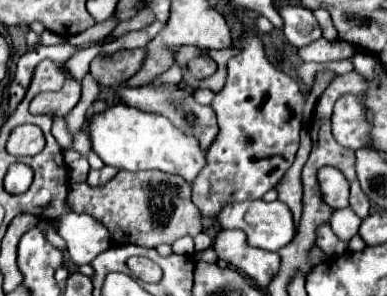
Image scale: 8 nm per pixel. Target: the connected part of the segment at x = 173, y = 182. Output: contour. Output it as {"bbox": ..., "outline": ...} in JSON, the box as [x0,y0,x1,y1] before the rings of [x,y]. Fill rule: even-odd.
{"bbox":[67,171,201,247],"outline":[[[119,171],[107,185],[101,187],[91,187],[87,183],[71,183],[69,195],[67,195],[69,209],[75,213],[87,213],[99,219],[109,231],[113,243],[133,243],[141,247],[157,247],[161,243],[171,245],[175,239],[183,235],[195,237],[201,233],[201,213],[191,201],[191,185],[181,179],[179,175],[167,175],[161,171]]]}

